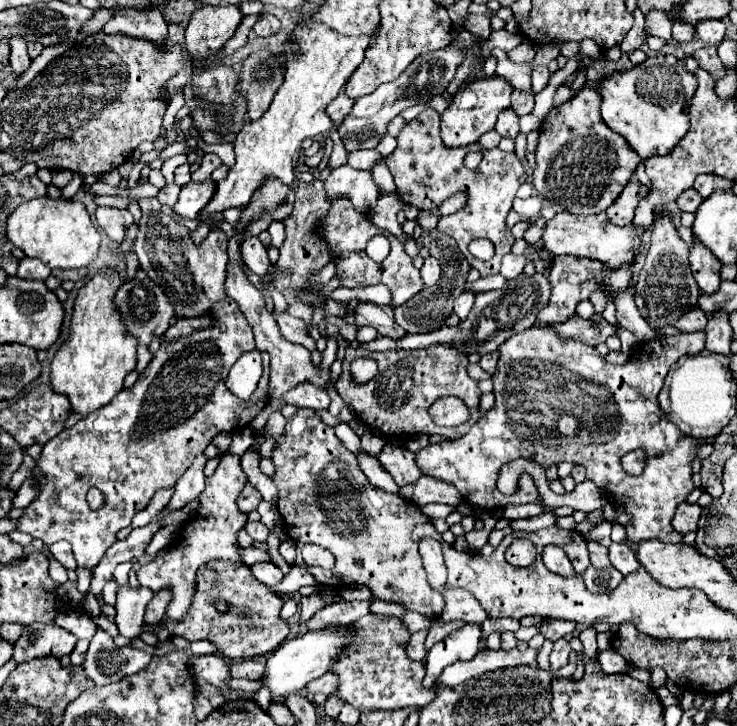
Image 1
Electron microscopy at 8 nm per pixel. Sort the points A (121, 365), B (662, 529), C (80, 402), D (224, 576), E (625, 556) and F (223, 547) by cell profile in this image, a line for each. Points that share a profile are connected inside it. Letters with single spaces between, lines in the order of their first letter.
A C
B
D
E
F

